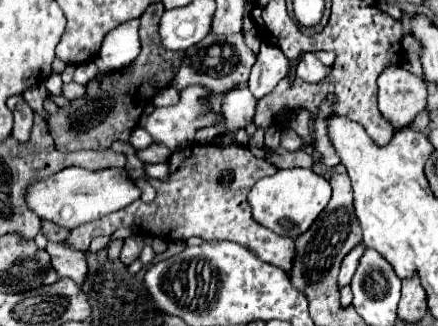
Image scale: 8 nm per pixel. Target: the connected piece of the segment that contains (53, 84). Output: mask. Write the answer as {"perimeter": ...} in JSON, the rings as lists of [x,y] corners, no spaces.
{"perimeter":[[[51,73],[44,81],[44,85],[51,94],[60,96],[62,93],[63,82],[61,75],[58,73]]]}

